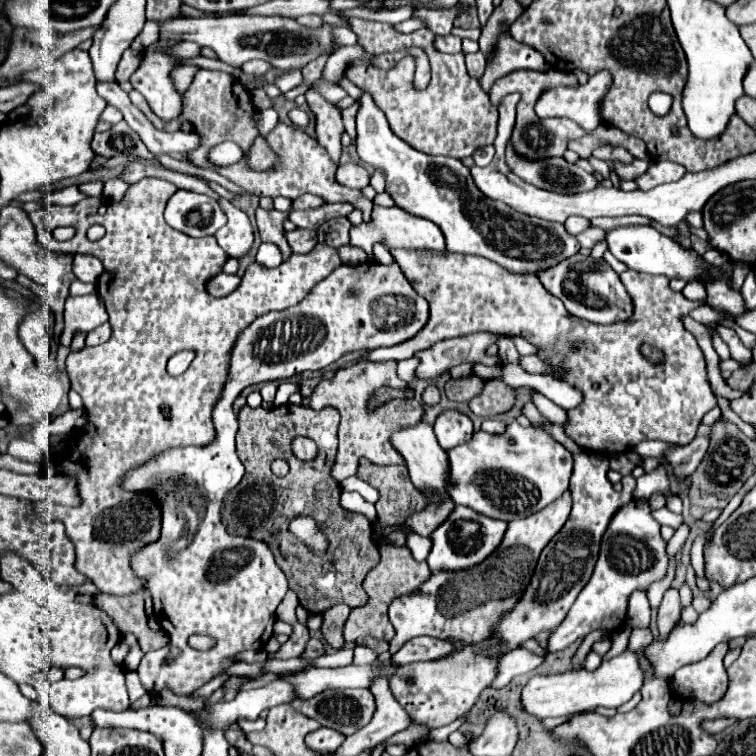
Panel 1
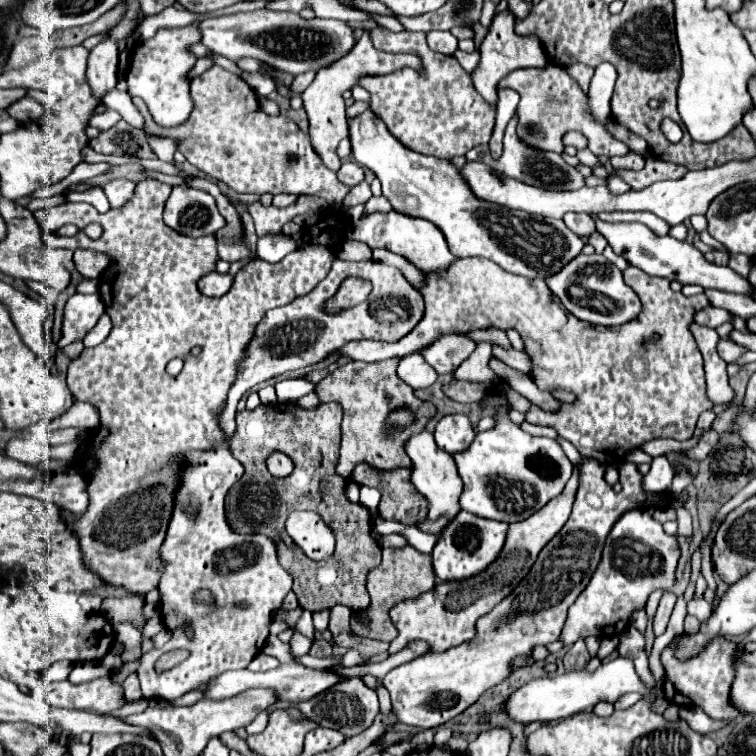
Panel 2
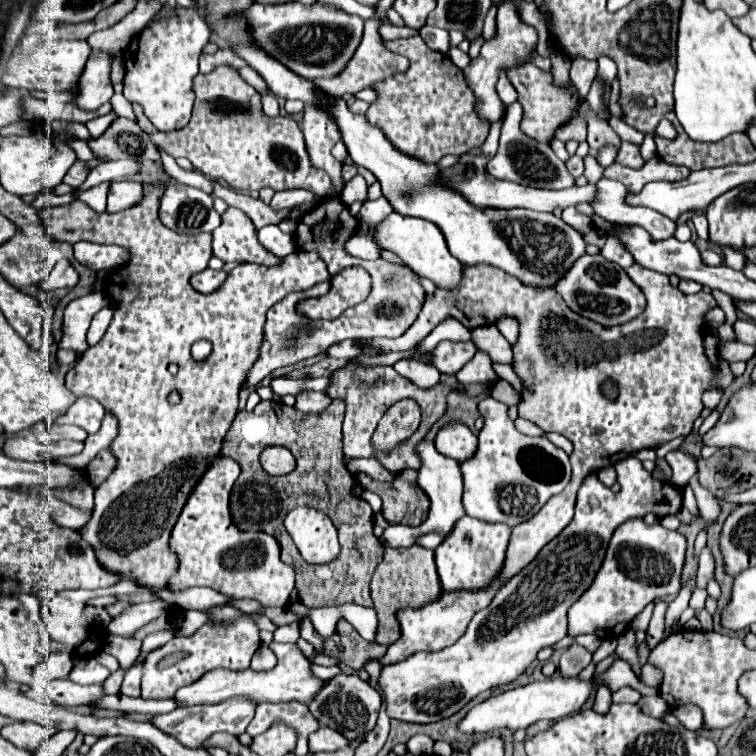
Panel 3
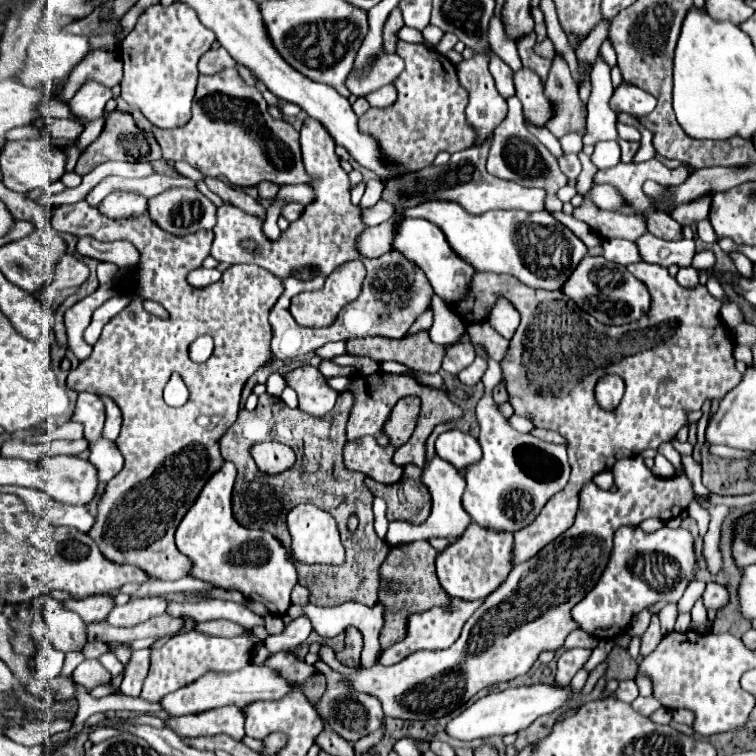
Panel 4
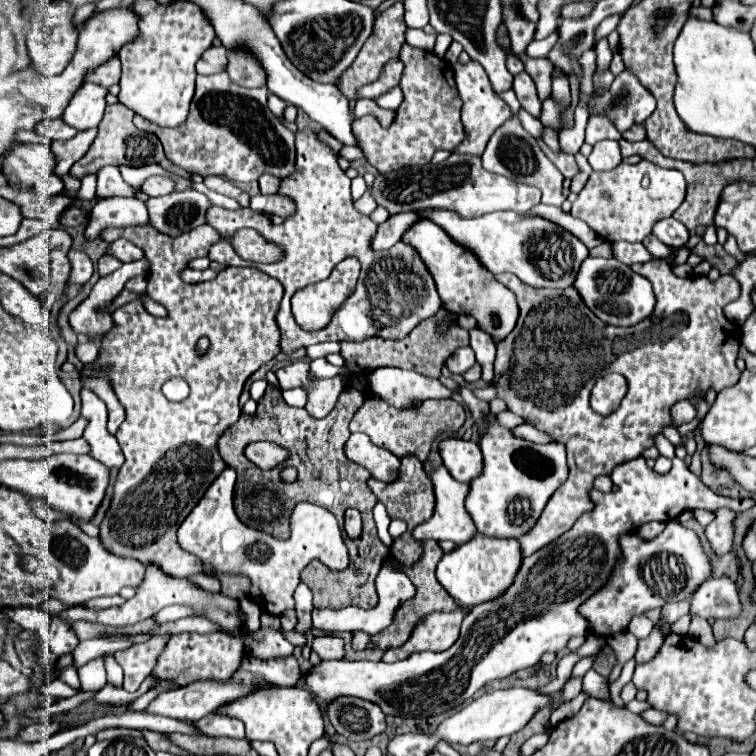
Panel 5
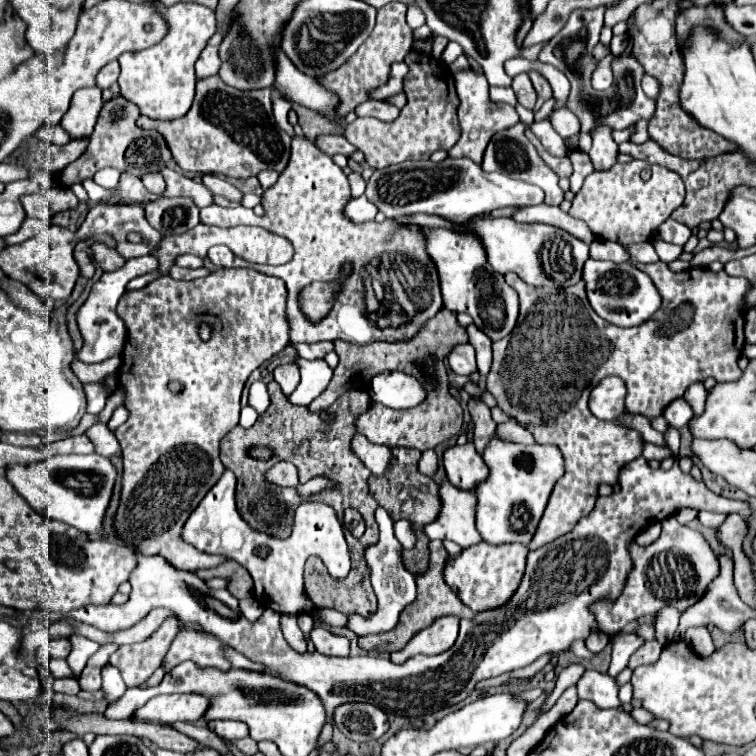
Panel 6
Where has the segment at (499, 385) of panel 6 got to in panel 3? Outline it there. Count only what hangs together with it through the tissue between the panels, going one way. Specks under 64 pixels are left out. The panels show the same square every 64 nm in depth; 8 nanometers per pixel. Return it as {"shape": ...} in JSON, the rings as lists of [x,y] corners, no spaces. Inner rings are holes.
{"shape":[[[466,264],[456,288],[436,288],[434,294],[426,294],[418,320],[402,338],[374,338],[362,342],[344,340],[328,348],[330,358],[352,360],[358,356],[382,356],[412,350],[446,318],[456,318],[462,326],[477,328],[510,316],[520,324],[520,338],[514,348],[514,370],[524,382],[524,392],[518,412],[542,430],[558,432],[574,444],[574,452],[570,456],[572,478],[568,486],[546,502],[536,516],[512,528],[504,568],[500,570],[500,582],[492,582],[484,592],[442,592],[438,600],[420,608],[398,610],[396,618],[402,636],[388,646],[380,664],[396,664],[420,650],[438,652],[452,646],[460,636],[464,636],[472,616],[492,602],[498,588],[502,588],[514,574],[522,572],[536,554],[570,524],[576,492],[590,472],[614,466],[618,460],[636,454],[642,448],[688,436],[694,420],[704,410],[702,394],[706,388],[714,382],[724,388],[732,384],[734,376],[728,362],[720,358],[722,372],[716,376],[704,354],[704,312],[716,306],[714,296],[706,292],[686,296],[670,284],[668,276],[646,270],[638,264],[626,268],[626,274],[644,292],[648,304],[638,318],[622,326],[604,328],[574,314],[554,288],[530,288],[514,276],[500,272],[500,268],[492,268],[488,264]],[[604,380],[616,380],[616,386],[620,388],[616,400],[604,400]]]}

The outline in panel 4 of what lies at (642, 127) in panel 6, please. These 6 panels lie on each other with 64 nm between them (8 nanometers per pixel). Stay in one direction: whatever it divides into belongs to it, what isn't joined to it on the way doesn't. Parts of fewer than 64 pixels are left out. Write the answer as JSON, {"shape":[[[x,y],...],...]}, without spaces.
{"shape":[[[616,122],[616,130],[618,130],[618,136],[622,140],[630,140],[630,142],[638,142],[640,140],[640,132],[636,126],[628,126],[628,124],[622,124],[622,122]]]}

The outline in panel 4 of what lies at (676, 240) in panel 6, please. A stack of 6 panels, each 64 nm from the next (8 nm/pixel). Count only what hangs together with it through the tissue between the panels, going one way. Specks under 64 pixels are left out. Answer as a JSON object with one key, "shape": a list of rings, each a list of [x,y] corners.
{"shape":[[[646,210],[642,212],[646,228],[650,234],[658,236],[658,238],[666,238],[666,240],[674,240],[674,238],[682,238],[680,234],[680,224],[676,224],[676,220],[672,220],[670,214],[660,212],[660,210]]]}

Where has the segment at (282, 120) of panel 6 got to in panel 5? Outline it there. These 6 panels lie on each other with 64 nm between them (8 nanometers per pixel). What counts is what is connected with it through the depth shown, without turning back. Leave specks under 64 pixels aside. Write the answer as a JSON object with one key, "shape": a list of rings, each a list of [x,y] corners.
{"shape":[[[269,93],[268,95],[268,102],[267,102],[268,109],[280,120],[284,119],[284,110],[287,106],[286,102],[282,99],[278,98],[276,95]]]}

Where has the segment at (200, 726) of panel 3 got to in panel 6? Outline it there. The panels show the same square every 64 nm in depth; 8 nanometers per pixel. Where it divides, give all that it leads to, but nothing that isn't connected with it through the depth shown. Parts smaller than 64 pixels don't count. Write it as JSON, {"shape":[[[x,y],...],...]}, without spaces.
{"shape":[[[210,720],[208,730],[218,734],[222,740],[238,740],[248,736],[248,726],[244,722],[232,722],[232,720]]]}

